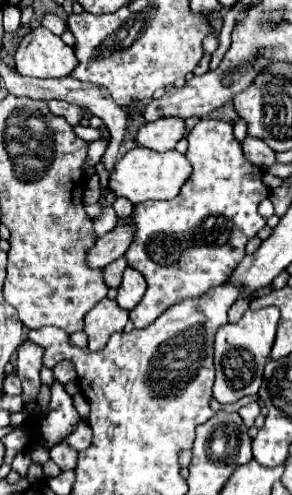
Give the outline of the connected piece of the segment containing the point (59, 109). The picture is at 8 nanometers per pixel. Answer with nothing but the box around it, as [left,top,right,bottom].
[48,100,82,126]

